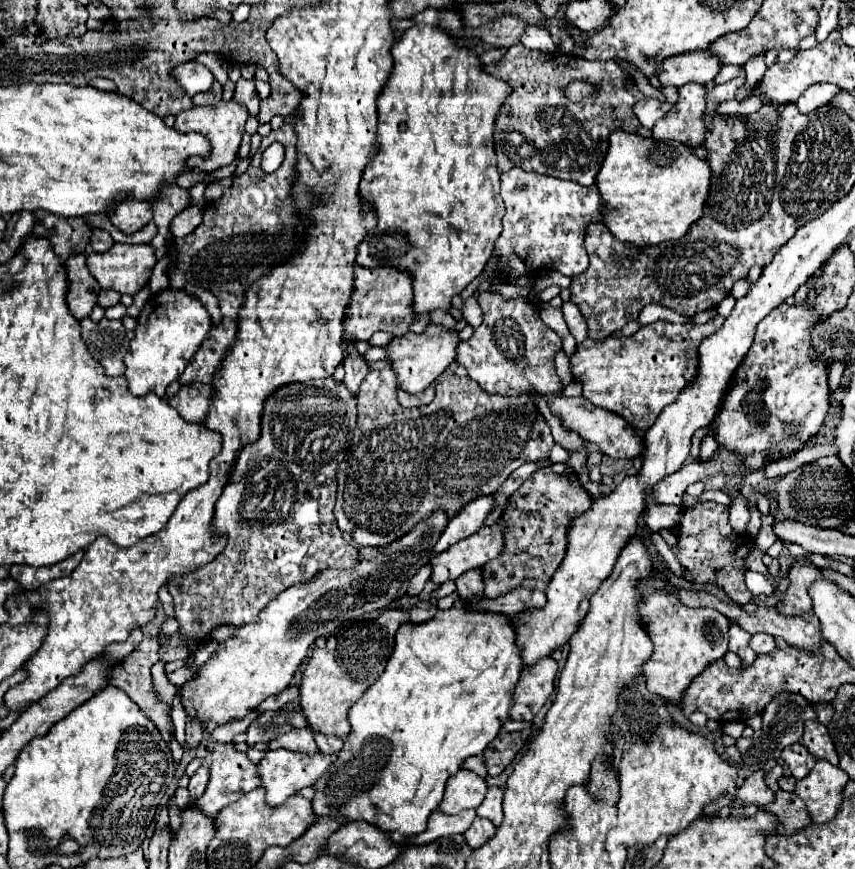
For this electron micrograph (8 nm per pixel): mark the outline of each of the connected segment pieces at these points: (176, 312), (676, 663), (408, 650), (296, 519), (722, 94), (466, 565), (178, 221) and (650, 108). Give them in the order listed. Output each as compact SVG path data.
M164 289L152 295L138 317L138 327L134 339L130 341L130 351L124 355L130 393L142 397L148 391L154 391L158 397L164 397L166 387L180 379L186 363L190 363L202 345L202 339L206 339L210 327L212 321L208 309L198 297L186 293L184 289Z
M654 591L646 595L646 599L640 603L642 619L646 619L646 629L650 631L650 639L654 643L654 655L648 659L648 663L642 667L642 673L646 677L646 685L652 693L664 697L666 701L678 703L684 689L690 685L690 681L706 669L712 661L720 659L728 651L728 617L720 611L714 611L710 607L686 607L676 595L666 591Z
M458 599L448 611L438 609L436 617L424 623L400 625L386 671L350 709L352 733L326 775L314 783L314 813L318 817L344 815L350 821L368 821L396 843L422 833L428 815L442 801L444 787L456 775L460 763L470 755L480 755L510 719L512 695L522 667L512 619L502 613L474 611L472 601Z
M332 377L282 385L266 399L260 439L242 449L216 503L212 527L216 537L226 539L224 551L204 567L168 581L168 591L174 597L174 617L180 625L180 635L190 641L190 651L196 651L208 641L210 631L220 625L242 627L254 623L260 611L282 591L298 583L308 583L322 569L350 569L358 565L358 551L342 539L334 519L336 469L352 447L356 419L356 395Z
M740 75L740 77L732 79L732 81L728 81L728 83L722 83L722 85L714 85L714 87L710 87L710 89L708 89L708 93L706 93L705 112L708 115L713 115L716 113L718 103L734 99L736 89L738 89L744 81L746 81L746 77L742 77L742 75Z
M498 519L494 525L490 527L482 525L474 535L460 539L458 543L442 551L438 557L430 561L432 565L430 579L436 585L442 585L446 581L456 581L464 571L480 569L490 559L502 555L504 529L506 529L506 521Z
M190 205L186 207L184 211L180 211L172 223L170 223L170 233L174 237L184 237L188 233L192 233L198 225L200 225L200 219L202 219L202 213L204 209L200 205Z
M646 97L646 99L642 99L642 101L638 101L636 105L634 105L634 113L636 113L636 117L640 119L640 123L642 123L642 127L646 127L646 129L652 129L654 127L654 123L658 121L658 119L662 119L668 111L670 111L670 103L668 101L660 101L660 99L650 99L650 97Z

